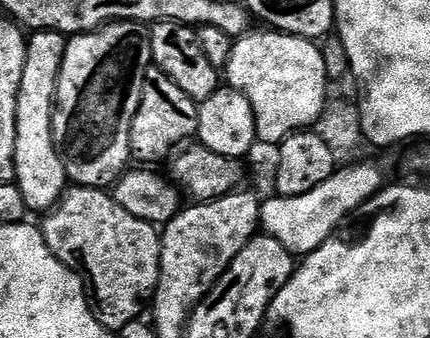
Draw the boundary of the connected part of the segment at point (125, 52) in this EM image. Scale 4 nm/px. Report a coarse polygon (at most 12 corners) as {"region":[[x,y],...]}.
{"region":[[133,20],[71,36],[54,95],[67,181],[109,189],[151,68]]}

